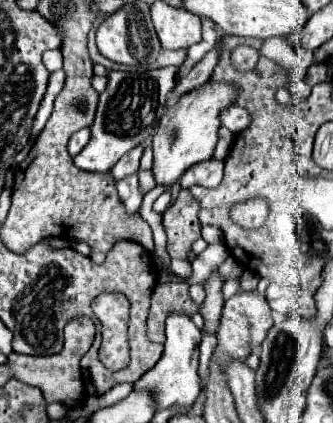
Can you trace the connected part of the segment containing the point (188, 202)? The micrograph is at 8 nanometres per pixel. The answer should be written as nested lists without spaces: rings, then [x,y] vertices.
[[[180,190],[174,204],[164,212],[162,224],[168,236],[166,250],[170,258],[185,259],[192,248],[192,242],[200,238],[198,202],[190,198],[188,190]]]

